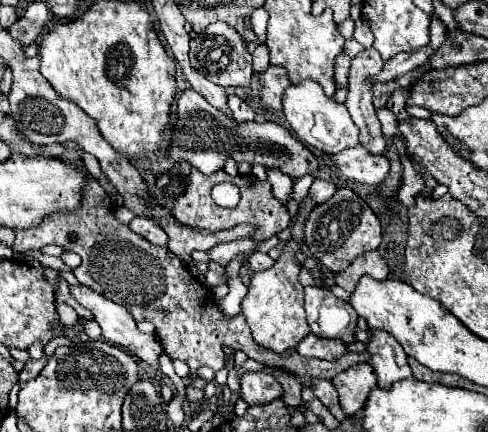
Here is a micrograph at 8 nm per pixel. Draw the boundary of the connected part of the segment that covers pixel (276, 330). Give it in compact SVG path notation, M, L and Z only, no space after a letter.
M310 196L306 200L302 200L302 204L296 212L296 222L292 226L290 239L282 250L280 258L274 262L274 266L270 270L256 272L252 276L248 294L242 300L242 314L252 330L254 342L266 350L276 352L276 354L296 348L302 342L302 338L310 334L310 330L306 328L306 314L302 312L302 286L298 282L300 264L298 264L295 254L300 250L300 246L305 240L304 222L312 208L314 208L314 200Z

